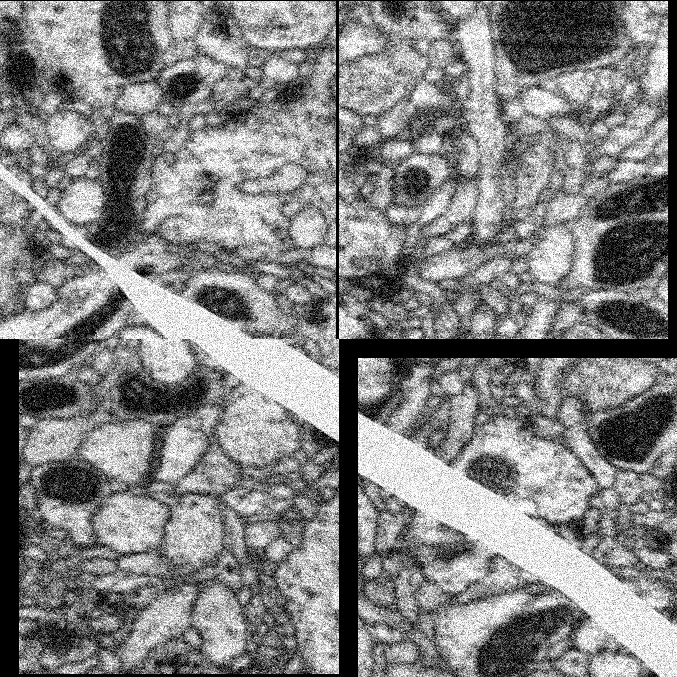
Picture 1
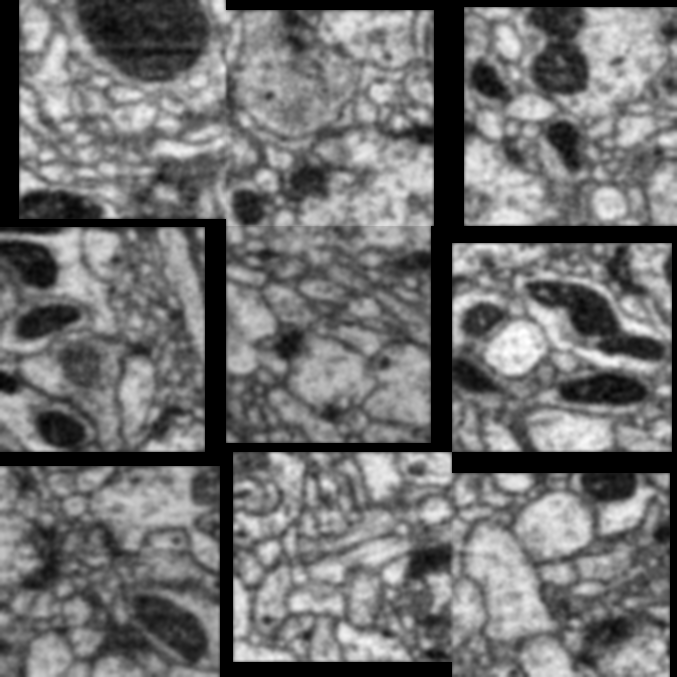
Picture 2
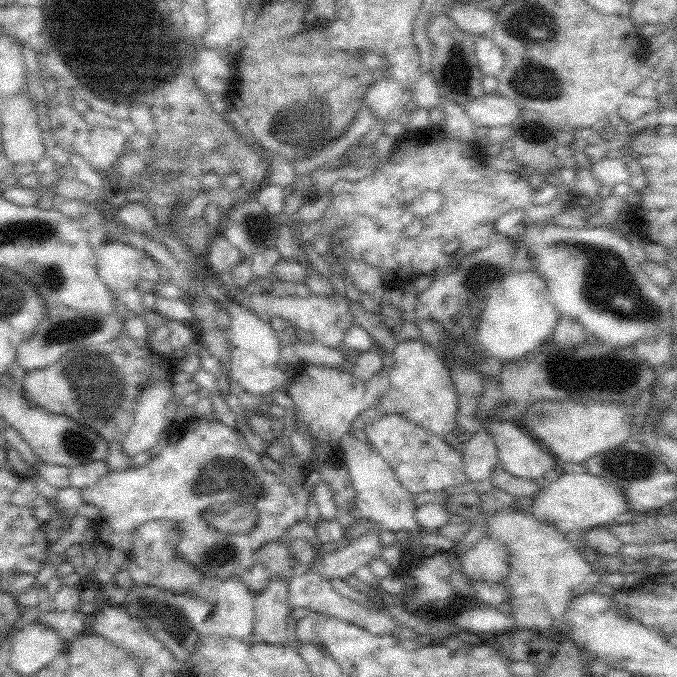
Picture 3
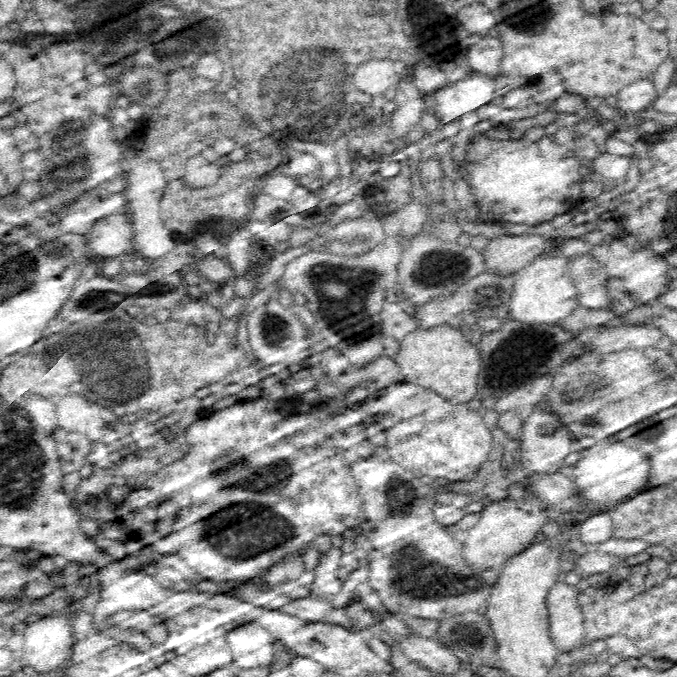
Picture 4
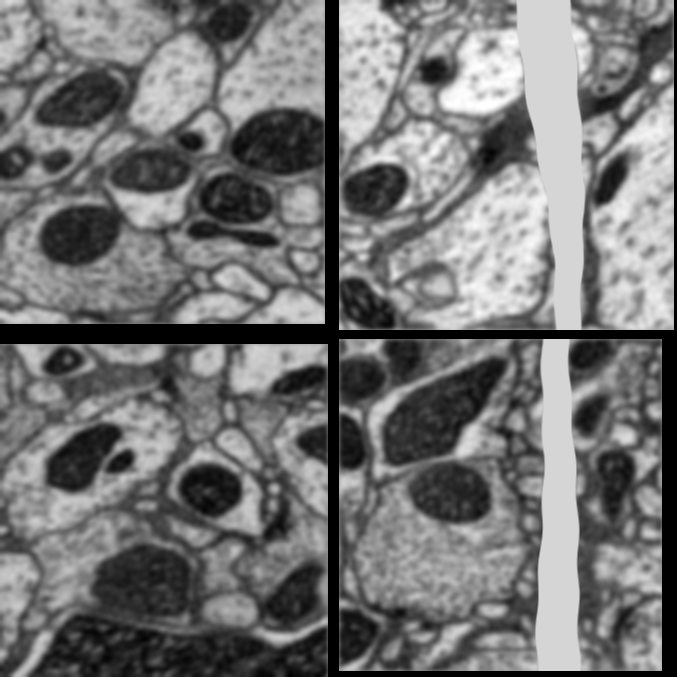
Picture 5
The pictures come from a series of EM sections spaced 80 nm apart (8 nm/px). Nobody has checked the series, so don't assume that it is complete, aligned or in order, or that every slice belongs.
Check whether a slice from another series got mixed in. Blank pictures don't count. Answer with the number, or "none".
5

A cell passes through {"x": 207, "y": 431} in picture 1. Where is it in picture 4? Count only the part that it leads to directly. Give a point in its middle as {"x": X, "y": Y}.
{"x": 544, "y": 443}

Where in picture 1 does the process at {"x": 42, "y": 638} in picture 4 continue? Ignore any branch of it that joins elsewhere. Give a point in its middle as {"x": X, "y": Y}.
{"x": 618, "y": 675}

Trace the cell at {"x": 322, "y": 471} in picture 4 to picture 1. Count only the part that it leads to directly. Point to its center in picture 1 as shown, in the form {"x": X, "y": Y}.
{"x": 507, "y": 464}

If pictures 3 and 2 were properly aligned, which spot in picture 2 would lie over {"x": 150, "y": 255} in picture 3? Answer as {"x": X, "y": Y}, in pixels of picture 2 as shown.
{"x": 137, "y": 234}

